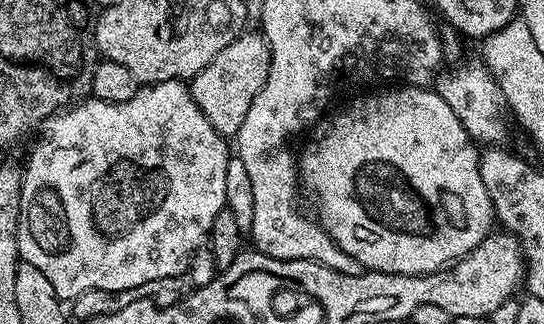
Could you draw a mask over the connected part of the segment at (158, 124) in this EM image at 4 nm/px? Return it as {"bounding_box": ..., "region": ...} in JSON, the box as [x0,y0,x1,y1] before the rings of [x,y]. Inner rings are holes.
{"bounding_box":[18,80,232,301],"region":[[[183,80],[160,81],[139,86],[136,97],[128,101],[113,103],[87,97],[53,115],[41,128],[42,140],[34,147],[26,167],[22,171],[22,204],[18,214],[18,254],[21,262],[36,265],[44,277],[56,289],[58,298],[72,301],[88,289],[105,291],[127,291],[136,289],[145,283],[161,284],[161,279],[174,279],[190,267],[191,284],[201,285],[214,278],[214,255],[206,246],[210,243],[210,230],[218,219],[218,214],[227,210],[224,185],[228,182],[228,161],[232,157],[232,147],[225,138],[212,129],[208,117],[200,113],[200,105],[192,97],[189,86]]]}

